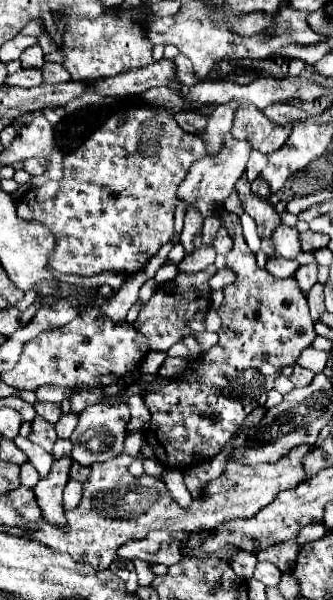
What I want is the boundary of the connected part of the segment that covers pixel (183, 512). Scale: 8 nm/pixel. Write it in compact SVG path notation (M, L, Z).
M133 433L125 439L125 449L119 455L103 463L95 463L91 467L91 475L87 483L83 483L83 497L79 505L65 513L67 519L65 527L53 527L47 519L37 519L21 525L19 527L21 535L29 539L37 539L47 547L53 547L55 551L69 553L73 559L103 571L109 569L109 565L117 559L117 549L121 545L135 539L143 539L149 531L215 529L225 521L237 517L247 519L255 515L261 507L269 505L279 491L297 487L301 483L303 479L301 459L313 449L309 445L299 445L293 451L289 451L285 457L281 457L277 463L263 463L255 467L245 467L235 461L229 461L225 471L217 479L211 479L207 487L201 489L199 499L193 497L189 507L181 507L173 499L171 491L167 489L161 477L149 477L149 475L133 477L129 473L127 465L131 465L133 459L137 459L137 451L143 443L145 437L141 433Z

